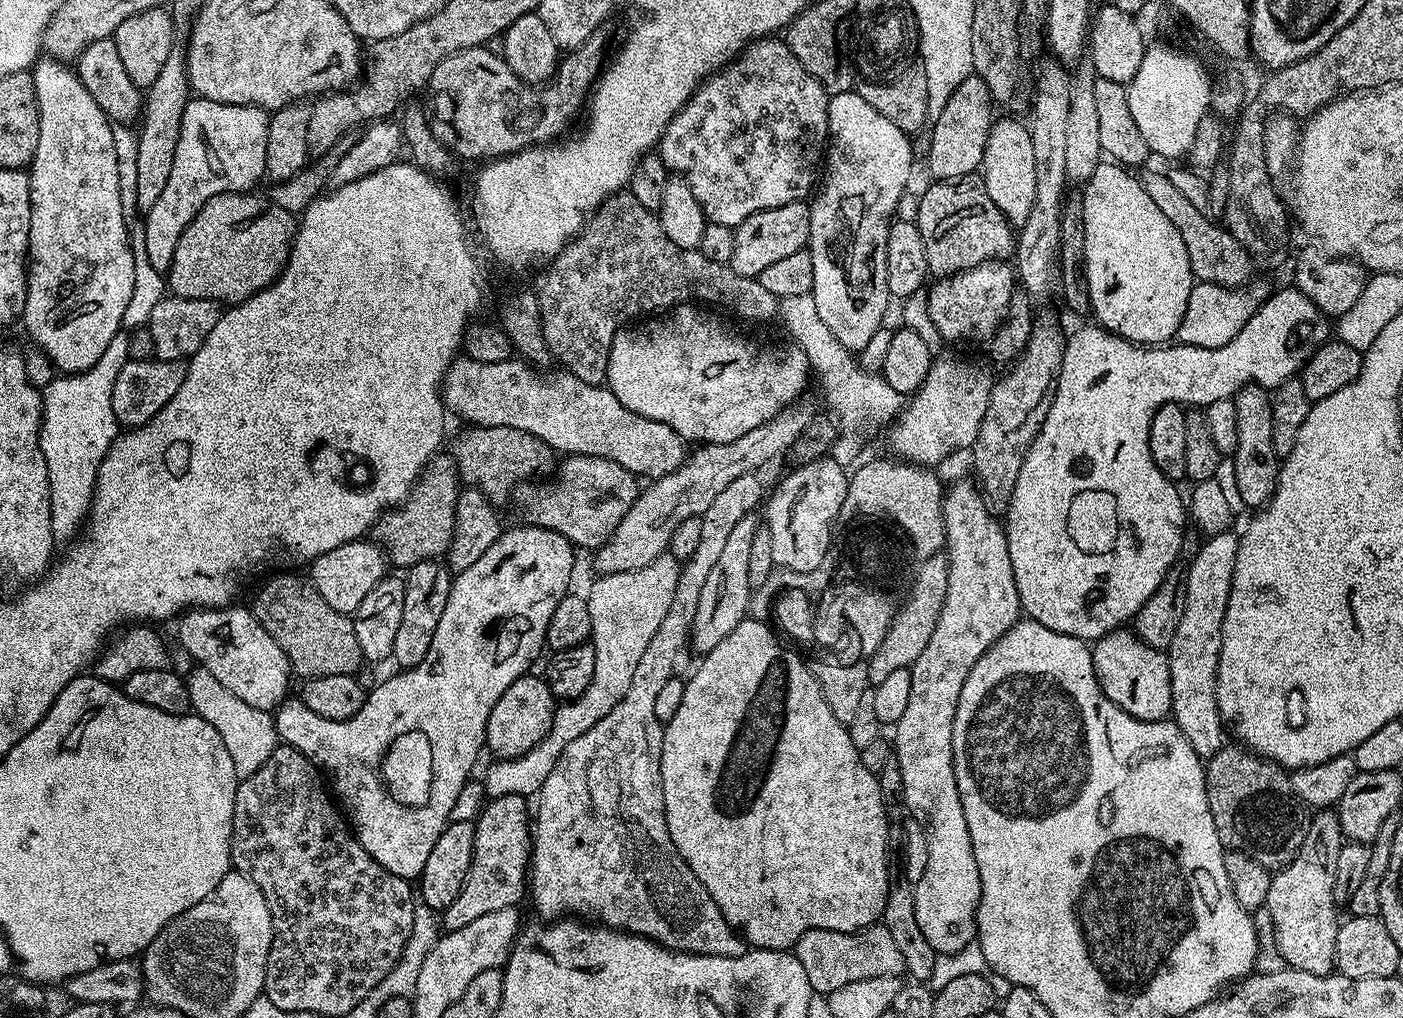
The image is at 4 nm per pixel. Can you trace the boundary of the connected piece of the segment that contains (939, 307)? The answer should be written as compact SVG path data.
M1005 261L980 263L964 272L935 279L927 289L927 309L941 339L991 339L1004 320L1009 300L1016 291L1015 269Z

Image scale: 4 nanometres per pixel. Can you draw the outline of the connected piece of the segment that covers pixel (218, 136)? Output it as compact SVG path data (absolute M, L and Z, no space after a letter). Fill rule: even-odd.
M189 99L184 106L181 120L181 133L178 134L177 149L174 153L174 166L170 169L170 178L163 187L158 202L143 217L142 229L145 232L146 253L150 264L158 273L167 273L174 258L174 246L182 230L202 210L210 198L223 192L252 192L255 184L266 176L266 130L269 113L253 104L223 104L213 100Z

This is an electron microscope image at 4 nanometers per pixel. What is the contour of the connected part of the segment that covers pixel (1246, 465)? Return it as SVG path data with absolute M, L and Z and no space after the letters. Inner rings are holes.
M1248 384L1238 390L1234 397L1234 414L1238 418L1238 442L1230 459L1234 466L1234 478L1238 478L1238 495L1242 497L1245 509L1259 510L1274 494L1282 463L1272 445L1274 422L1269 389L1261 388L1259 384Z

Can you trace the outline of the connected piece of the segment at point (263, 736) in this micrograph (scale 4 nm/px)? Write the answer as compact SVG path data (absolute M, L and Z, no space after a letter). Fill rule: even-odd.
M229 692L219 695L193 695L191 711L206 722L210 722L214 730L218 730L222 743L230 753L230 759L234 761L237 777L243 778L254 774L268 761L270 754L278 746L273 713L258 710L258 706L250 706L247 702L242 702L242 698L234 698L234 694Z

